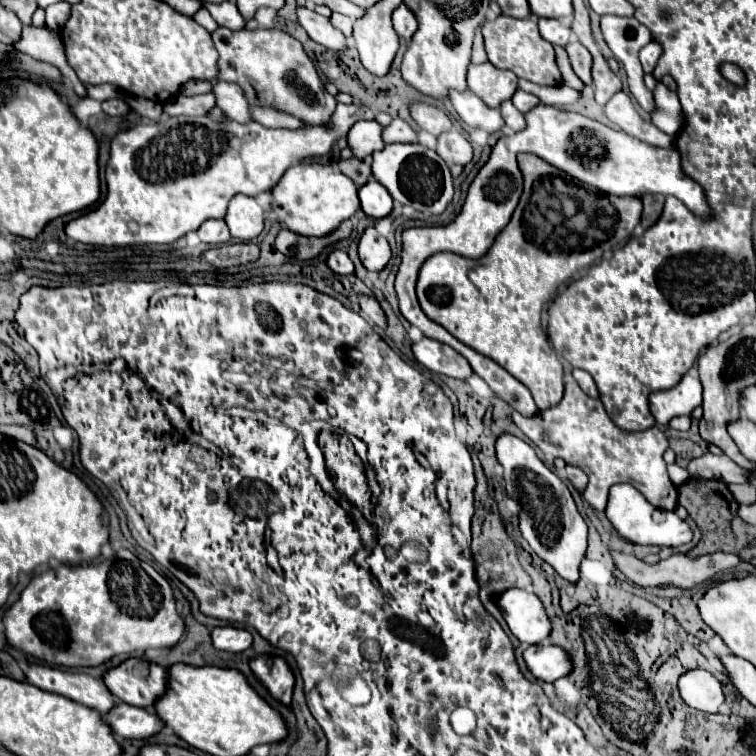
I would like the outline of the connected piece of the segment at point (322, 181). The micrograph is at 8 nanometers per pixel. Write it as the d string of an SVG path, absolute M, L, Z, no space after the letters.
M299 163L289 167L279 183L271 189L271 213L277 223L303 237L325 237L333 233L341 221L349 219L359 209L357 185L333 165Z

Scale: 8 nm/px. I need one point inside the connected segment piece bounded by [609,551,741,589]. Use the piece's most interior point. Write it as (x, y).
(680, 570)

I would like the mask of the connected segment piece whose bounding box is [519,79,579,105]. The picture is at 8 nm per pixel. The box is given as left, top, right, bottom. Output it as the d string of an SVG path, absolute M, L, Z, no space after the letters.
M519 79L519 89L537 95L541 99L541 103L549 103L549 105L565 105L565 103L573 103L579 99L579 91L565 87L565 85L543 87L543 85L535 85L531 81Z

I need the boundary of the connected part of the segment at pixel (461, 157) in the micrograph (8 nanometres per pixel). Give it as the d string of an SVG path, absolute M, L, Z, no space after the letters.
M451 129L447 133L441 133L437 137L437 141L439 141L437 143L437 153L443 157L443 161L447 165L453 165L453 163L467 165L471 161L471 157L473 157L471 143L457 129Z

